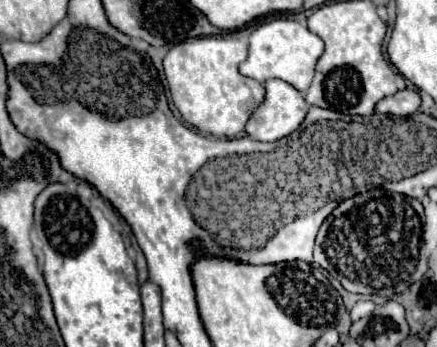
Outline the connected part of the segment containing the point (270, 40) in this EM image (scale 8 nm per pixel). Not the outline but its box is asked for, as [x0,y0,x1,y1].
[239,17,323,93]

